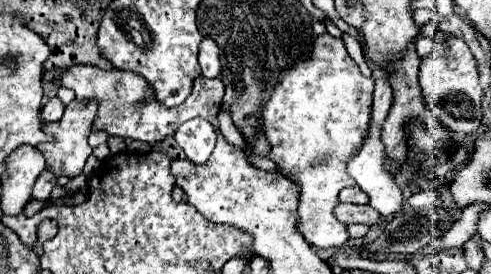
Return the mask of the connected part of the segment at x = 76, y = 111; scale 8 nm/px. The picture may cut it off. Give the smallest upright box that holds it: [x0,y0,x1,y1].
[36,101,96,177]

